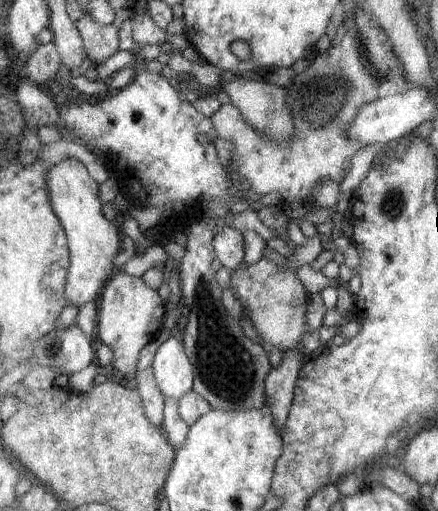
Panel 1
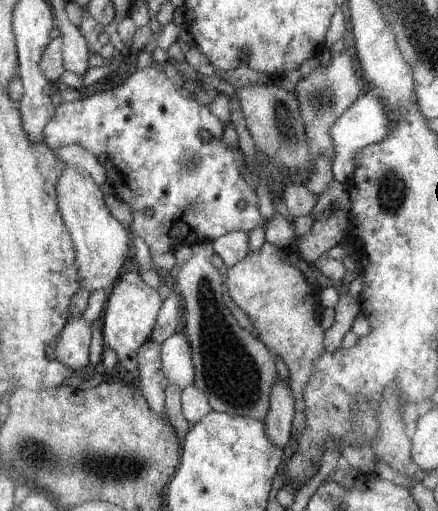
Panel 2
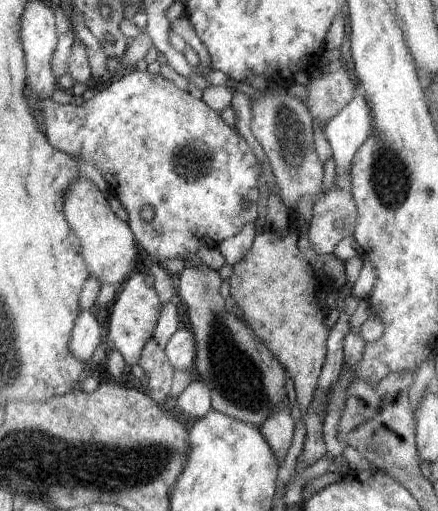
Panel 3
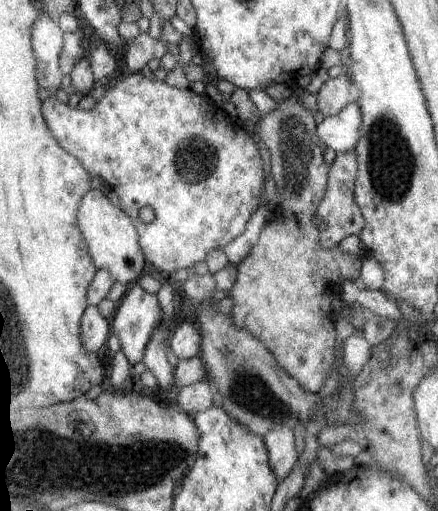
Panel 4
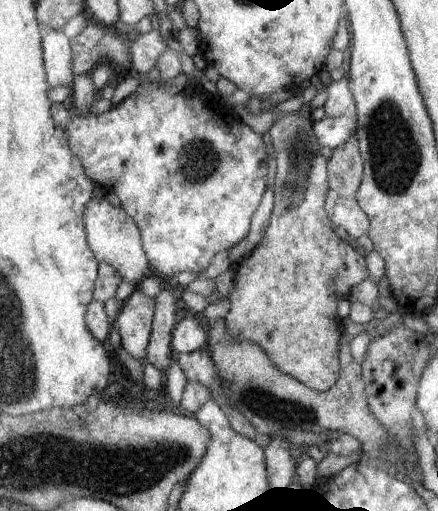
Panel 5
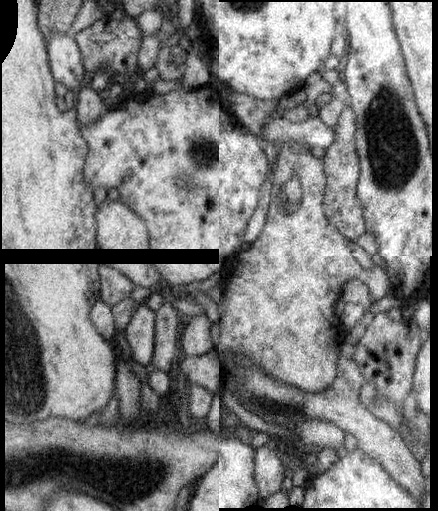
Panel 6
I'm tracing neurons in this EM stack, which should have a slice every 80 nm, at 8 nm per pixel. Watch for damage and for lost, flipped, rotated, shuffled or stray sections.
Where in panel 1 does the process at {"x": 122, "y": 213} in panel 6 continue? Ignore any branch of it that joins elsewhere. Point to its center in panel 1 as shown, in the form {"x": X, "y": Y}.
{"x": 95, "y": 242}

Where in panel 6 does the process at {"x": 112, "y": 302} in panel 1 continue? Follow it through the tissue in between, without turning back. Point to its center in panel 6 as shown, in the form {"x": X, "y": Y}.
{"x": 141, "y": 330}

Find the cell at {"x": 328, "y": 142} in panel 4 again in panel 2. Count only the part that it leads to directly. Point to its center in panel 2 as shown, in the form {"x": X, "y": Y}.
{"x": 367, "y": 122}

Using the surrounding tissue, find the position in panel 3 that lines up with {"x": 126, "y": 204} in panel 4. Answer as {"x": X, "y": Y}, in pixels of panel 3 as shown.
{"x": 126, "y": 204}

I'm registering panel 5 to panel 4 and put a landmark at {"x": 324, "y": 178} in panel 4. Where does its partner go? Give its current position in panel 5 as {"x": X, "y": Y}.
{"x": 324, "y": 178}

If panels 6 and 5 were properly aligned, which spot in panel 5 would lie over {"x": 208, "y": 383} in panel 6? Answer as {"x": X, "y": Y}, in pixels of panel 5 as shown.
{"x": 204, "y": 375}

